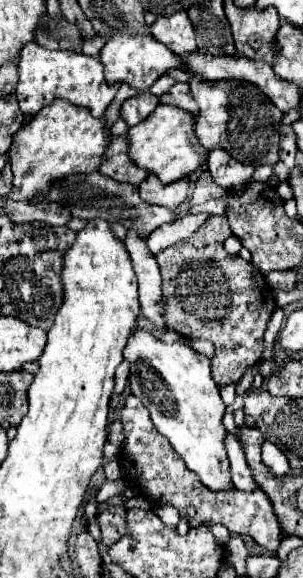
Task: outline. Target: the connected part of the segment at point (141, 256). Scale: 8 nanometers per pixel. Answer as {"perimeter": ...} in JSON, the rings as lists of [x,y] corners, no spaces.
{"perimeter":[[[128,232],[126,250],[130,254],[134,272],[138,276],[140,310],[156,328],[168,330],[164,322],[164,298],[162,298],[162,278],[154,254],[148,250],[146,240],[140,240],[136,232]]]}

